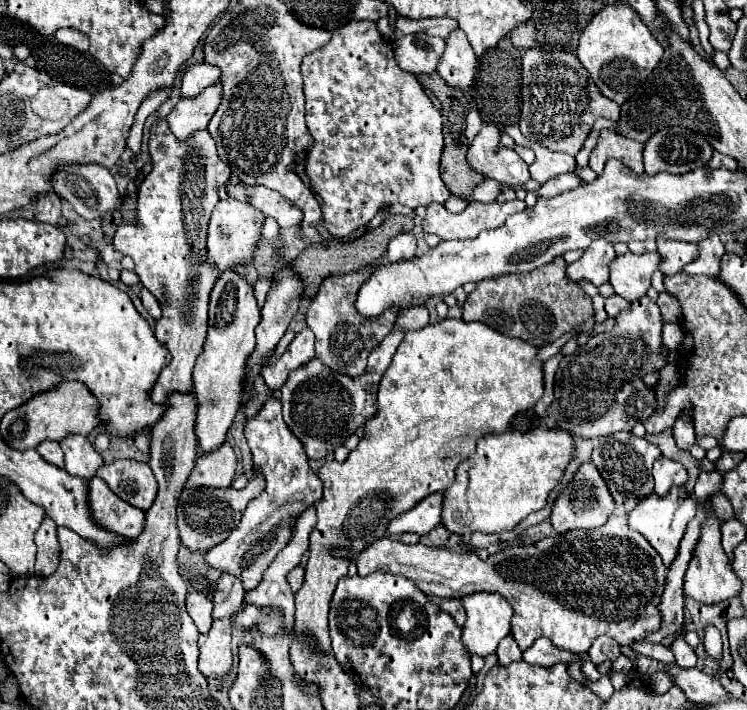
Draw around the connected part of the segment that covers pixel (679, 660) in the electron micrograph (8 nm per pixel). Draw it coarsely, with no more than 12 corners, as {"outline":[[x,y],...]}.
{"outline":[[687,630],[671,644],[675,664],[693,668],[697,664],[695,652],[685,642]]}

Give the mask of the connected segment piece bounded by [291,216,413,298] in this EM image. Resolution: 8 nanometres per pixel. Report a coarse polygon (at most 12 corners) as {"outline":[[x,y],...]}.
{"outline":[[387,216],[345,250],[307,246],[293,262],[303,296],[331,274],[357,272],[413,230],[413,218]]}

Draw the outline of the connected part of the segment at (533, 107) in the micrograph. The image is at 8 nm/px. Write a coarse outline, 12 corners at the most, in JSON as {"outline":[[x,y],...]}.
{"outline":[[521,52],[521,134],[575,156],[603,98],[573,52]]}

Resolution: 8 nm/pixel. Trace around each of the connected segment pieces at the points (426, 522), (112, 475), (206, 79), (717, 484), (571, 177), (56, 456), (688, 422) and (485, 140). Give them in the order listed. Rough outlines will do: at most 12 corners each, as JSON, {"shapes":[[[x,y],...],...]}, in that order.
{"shapes":[[[443,494],[397,516],[389,532],[427,534],[441,522]],[[115,460],[97,476],[131,506],[149,510],[157,480],[149,464]],[[203,62],[181,80],[181,98],[197,98],[219,80],[219,68]],[[699,474],[693,492],[705,500],[721,492],[721,474]],[[573,172],[547,180],[537,198],[553,198],[581,184]],[[45,440],[37,446],[47,462],[63,468],[59,442]],[[683,412],[675,426],[675,442],[689,450],[695,442],[693,420]],[[485,122],[467,152],[485,178],[517,188],[529,180],[523,158],[501,146]]]}

